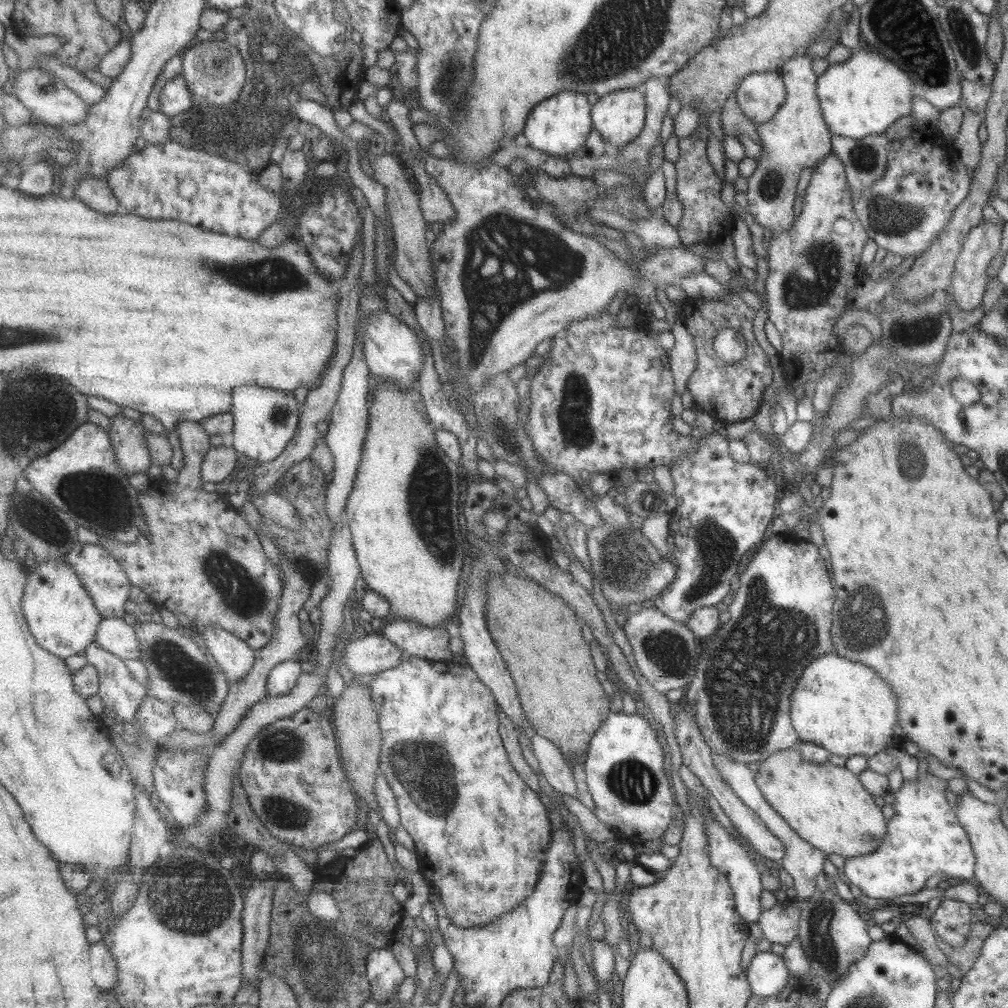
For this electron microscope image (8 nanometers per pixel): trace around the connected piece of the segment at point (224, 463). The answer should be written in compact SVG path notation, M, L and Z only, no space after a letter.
M213 445L205 455L201 476L205 482L223 482L235 470L237 460L239 454L234 446Z

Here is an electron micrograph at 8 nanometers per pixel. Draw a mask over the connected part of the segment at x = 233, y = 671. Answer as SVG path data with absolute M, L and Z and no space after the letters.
M210 624L201 636L220 670L228 677L231 687L252 671L256 663L256 650L240 636L235 636L218 624Z

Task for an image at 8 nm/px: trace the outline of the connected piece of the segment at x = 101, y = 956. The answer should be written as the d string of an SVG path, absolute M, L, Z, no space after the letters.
M100 940L93 943L90 948L92 975L96 984L103 990L114 993L119 976L118 962L111 949Z

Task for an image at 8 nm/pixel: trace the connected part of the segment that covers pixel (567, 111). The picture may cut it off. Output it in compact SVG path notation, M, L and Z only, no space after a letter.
M563 91L539 103L529 115L523 134L533 147L551 156L565 156L579 153L588 132L592 128L591 106L586 94L581 92Z

